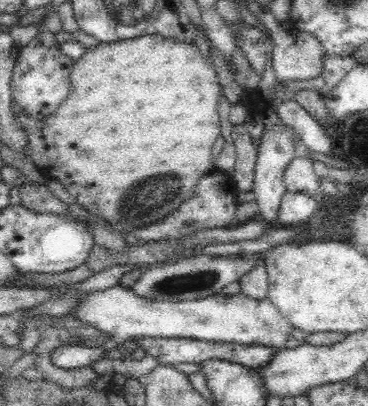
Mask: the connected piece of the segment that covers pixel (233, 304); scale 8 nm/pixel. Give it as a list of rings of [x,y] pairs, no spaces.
[[[116,285],[104,290],[95,291],[69,312],[71,317],[80,319],[90,326],[94,326],[102,333],[116,338],[117,341],[136,340],[142,338],[177,338],[194,339],[208,342],[227,342],[243,345],[262,345],[268,348],[282,350],[289,339],[293,338],[291,325],[278,312],[278,309],[268,299],[251,299],[242,293],[236,295],[212,295],[203,299],[184,302],[150,301],[134,294],[128,288]]]

